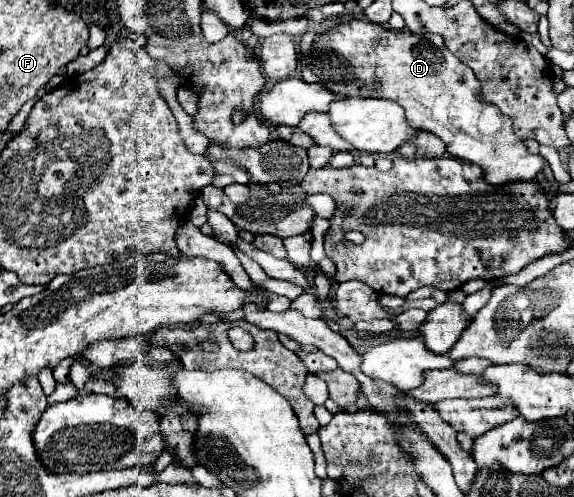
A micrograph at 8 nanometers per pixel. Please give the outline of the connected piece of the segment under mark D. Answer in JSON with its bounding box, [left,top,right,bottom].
[302,19,544,185]

